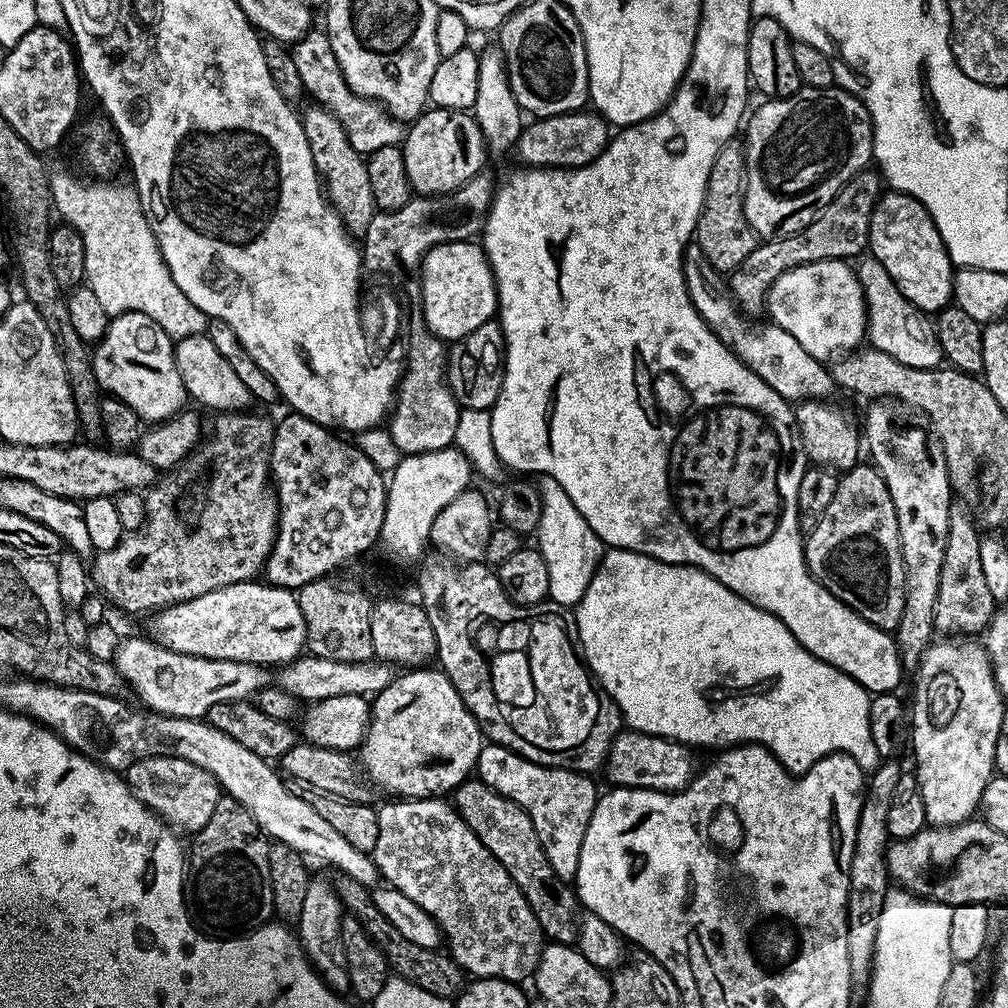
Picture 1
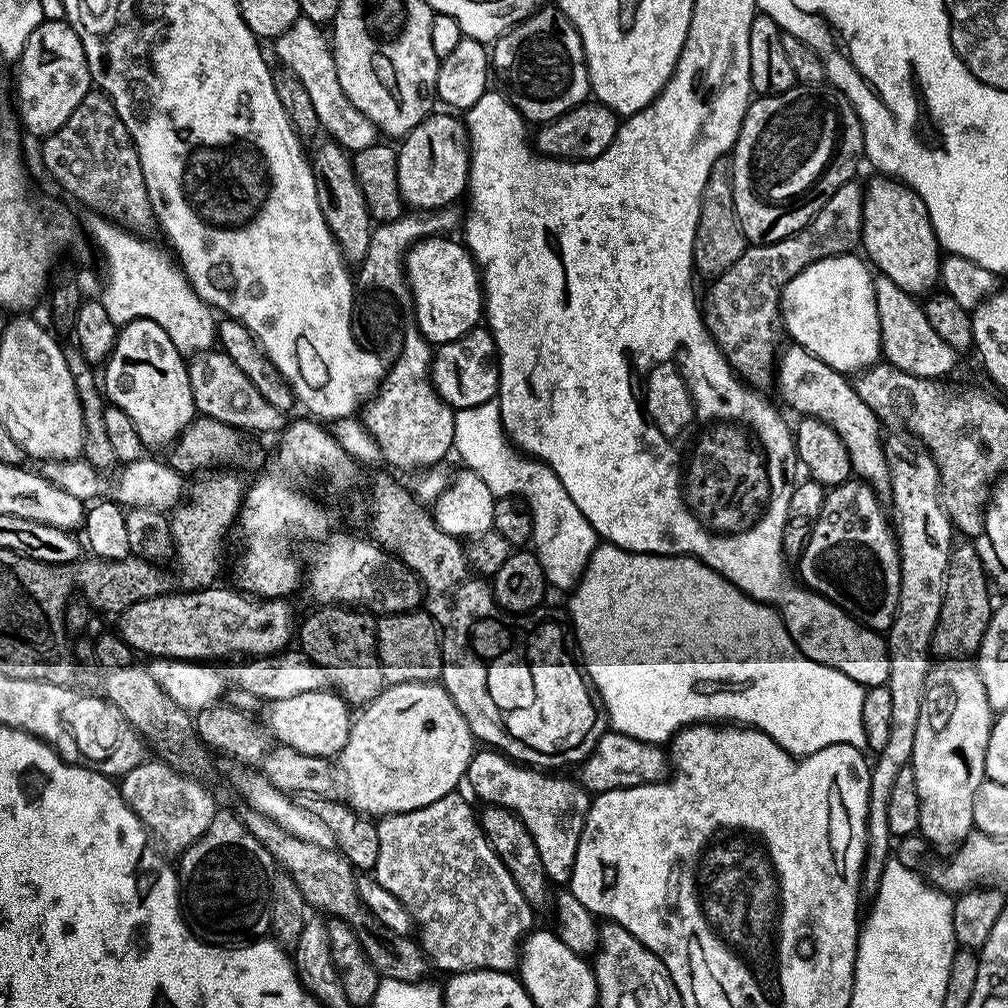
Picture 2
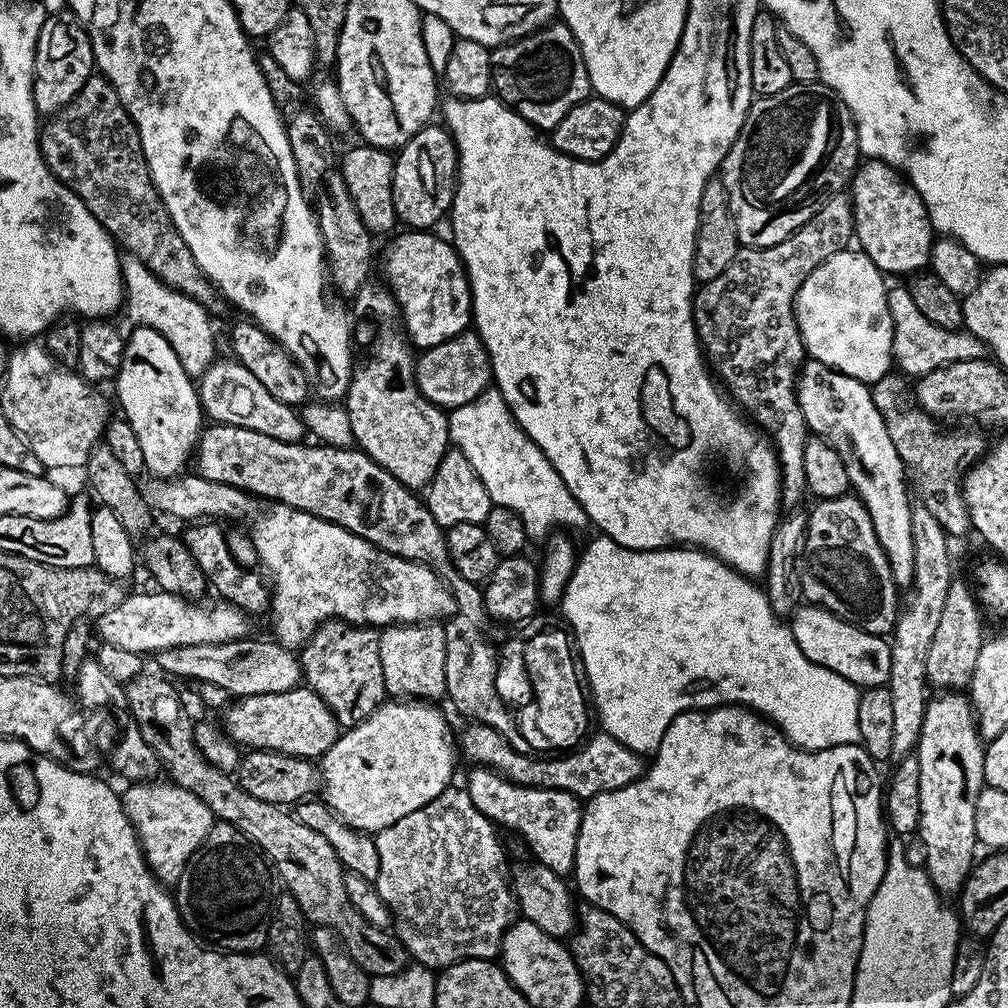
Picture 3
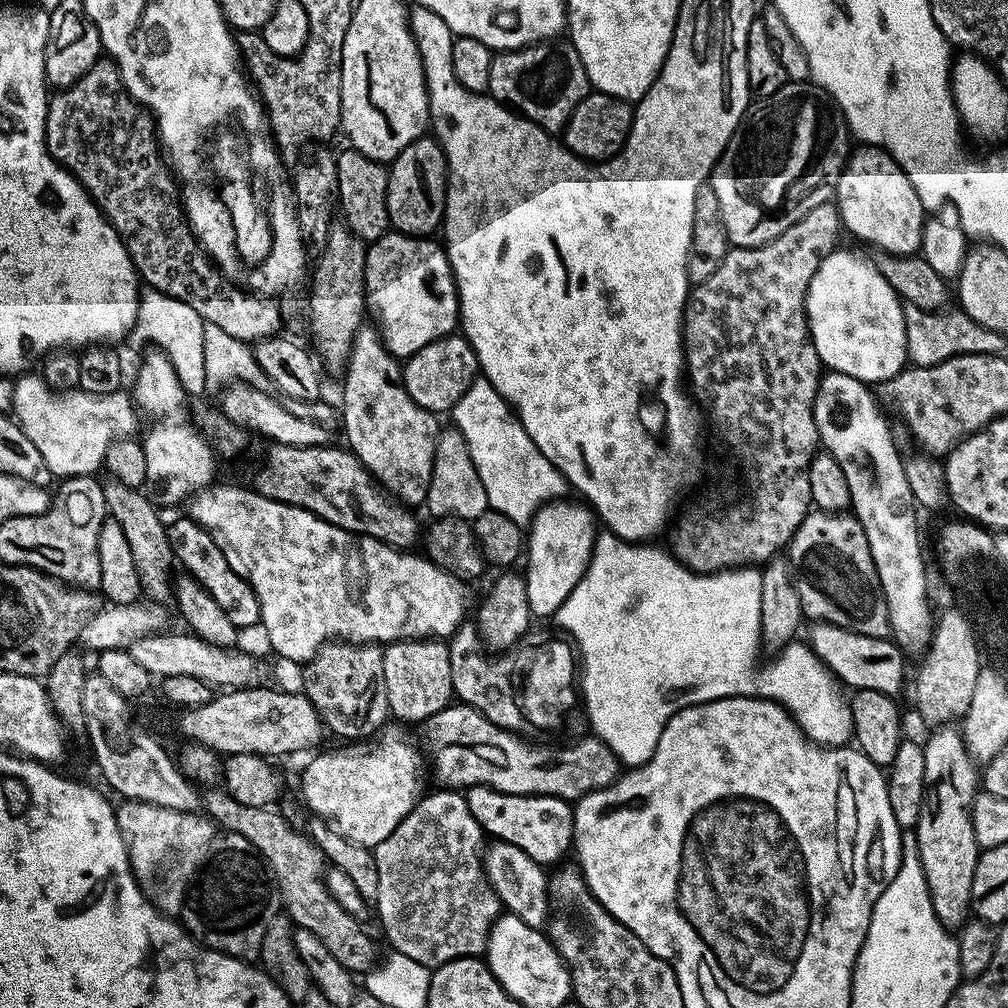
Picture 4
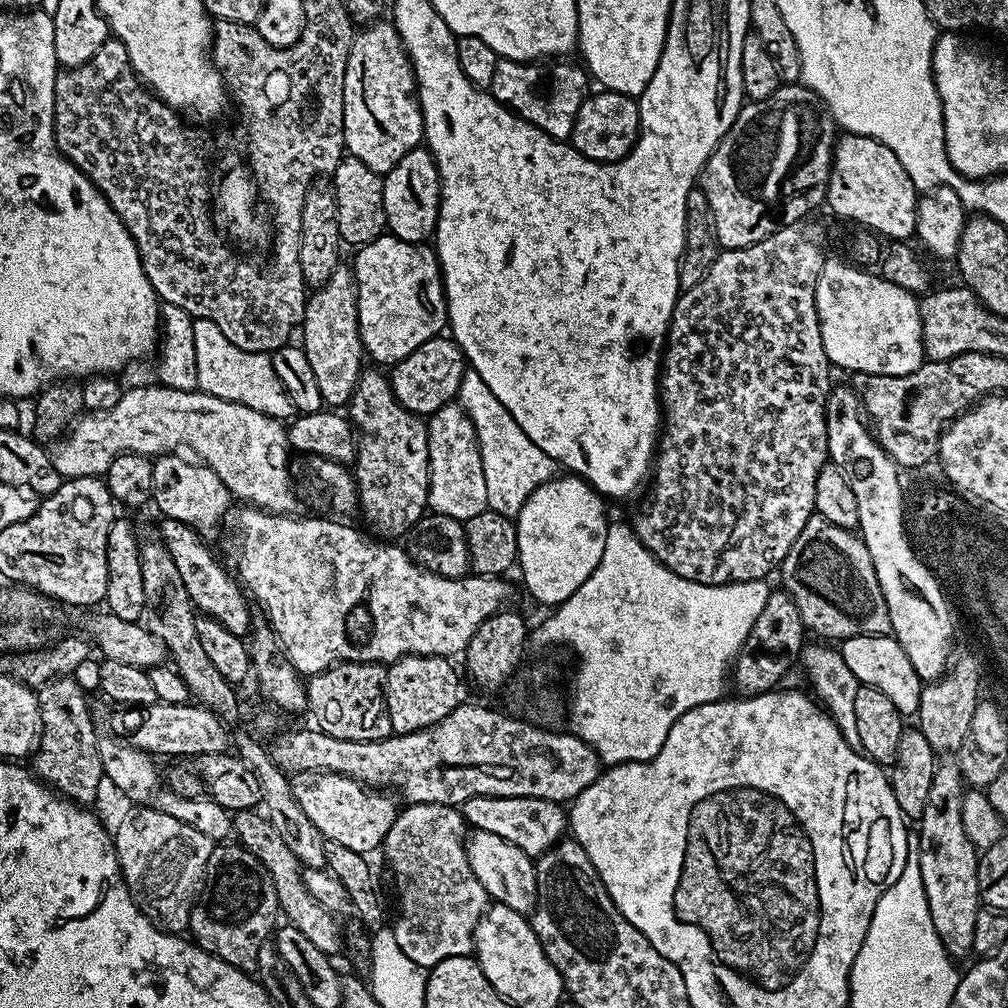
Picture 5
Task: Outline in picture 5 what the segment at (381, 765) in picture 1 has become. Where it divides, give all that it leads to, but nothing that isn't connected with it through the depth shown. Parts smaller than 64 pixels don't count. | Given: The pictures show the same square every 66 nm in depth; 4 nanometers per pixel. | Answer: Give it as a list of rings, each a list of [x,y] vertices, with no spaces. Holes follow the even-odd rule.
[[[298,772],[291,777],[293,796],[302,811],[314,822],[325,840],[333,840],[355,852],[372,854],[383,845],[390,826],[396,821],[398,804],[384,790],[359,784],[354,778],[333,772]]]

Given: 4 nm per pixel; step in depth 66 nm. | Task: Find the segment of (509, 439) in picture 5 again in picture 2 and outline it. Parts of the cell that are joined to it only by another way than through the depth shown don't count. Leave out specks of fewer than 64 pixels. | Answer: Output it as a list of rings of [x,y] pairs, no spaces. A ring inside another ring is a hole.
[[[496,400],[482,402],[482,406],[457,408],[455,414],[452,446],[455,455],[460,455],[459,463],[478,474],[478,478],[490,486],[493,496],[516,496],[528,503],[532,515],[530,544],[538,562],[542,562],[547,587],[565,590],[575,588],[584,577],[590,554],[594,554],[598,543],[594,526],[590,526],[586,514],[574,506],[574,498],[566,494],[566,486],[562,486],[558,474],[554,474],[548,464],[525,456],[510,443],[508,435],[504,433],[500,406]]]

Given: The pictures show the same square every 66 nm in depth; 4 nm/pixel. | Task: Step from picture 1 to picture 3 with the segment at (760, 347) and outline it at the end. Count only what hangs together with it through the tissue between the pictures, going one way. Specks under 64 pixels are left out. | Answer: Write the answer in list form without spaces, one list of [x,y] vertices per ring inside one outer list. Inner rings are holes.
[[[809,359],[807,363],[800,369],[800,375],[796,377],[796,397],[798,404],[802,410],[802,418],[808,424],[808,430],[811,435],[821,436],[826,442],[830,442],[830,446],[834,446],[834,450],[838,450],[838,458],[842,458],[842,466],[846,466],[846,474],[848,475],[848,483],[851,491],[866,506],[866,510],[870,514],[870,520],[874,522],[874,532],[878,534],[878,542],[882,542],[882,550],[886,550],[886,558],[890,562],[890,570],[894,574],[894,582],[897,589],[904,590],[911,585],[912,575],[914,574],[914,534],[912,533],[912,510],[914,500],[908,497],[908,488],[910,492],[910,480],[906,475],[906,469],[902,458],[898,454],[898,450],[894,450],[894,442],[890,442],[890,433],[886,431],[886,422],[882,422],[882,414],[878,414],[878,406],[874,406],[874,398],[872,397],[872,389],[869,385],[864,384],[858,378],[850,378],[846,374],[842,374],[833,368],[827,368],[822,362]]]

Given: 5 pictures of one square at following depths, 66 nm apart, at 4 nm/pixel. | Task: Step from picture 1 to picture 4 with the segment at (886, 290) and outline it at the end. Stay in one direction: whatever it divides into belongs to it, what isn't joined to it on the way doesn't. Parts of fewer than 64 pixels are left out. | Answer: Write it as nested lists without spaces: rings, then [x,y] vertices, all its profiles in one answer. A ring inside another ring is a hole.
[[[904,304],[904,321],[906,322],[906,342],[908,358],[915,367],[934,366],[962,354],[997,355],[1001,351],[1002,337],[982,327],[974,318],[961,310],[928,311],[912,304]]]

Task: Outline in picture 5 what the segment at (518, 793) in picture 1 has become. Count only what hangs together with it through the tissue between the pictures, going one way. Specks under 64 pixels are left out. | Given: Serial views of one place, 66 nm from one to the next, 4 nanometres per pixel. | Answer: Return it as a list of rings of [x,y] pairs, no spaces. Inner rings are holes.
[[[475,796],[462,805],[465,821],[473,824],[476,832],[498,834],[506,838],[518,850],[528,856],[538,858],[547,848],[551,848],[566,832],[566,812],[561,805],[542,798],[525,796]]]

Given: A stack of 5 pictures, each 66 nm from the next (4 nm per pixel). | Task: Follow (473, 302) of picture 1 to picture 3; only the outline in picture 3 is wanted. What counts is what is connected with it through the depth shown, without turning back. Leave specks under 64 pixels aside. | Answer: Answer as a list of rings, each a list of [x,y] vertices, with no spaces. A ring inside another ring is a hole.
[[[404,230],[401,236],[391,237],[392,245],[384,256],[383,279],[398,302],[409,341],[420,350],[438,346],[472,324],[472,291],[468,285],[468,276],[464,273],[464,263],[451,243],[436,234],[432,230]]]

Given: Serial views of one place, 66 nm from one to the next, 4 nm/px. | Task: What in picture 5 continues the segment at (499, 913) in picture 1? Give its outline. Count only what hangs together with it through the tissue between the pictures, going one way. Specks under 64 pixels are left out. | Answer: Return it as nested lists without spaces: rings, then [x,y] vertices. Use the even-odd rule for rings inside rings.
[[[408,804],[397,811],[396,821],[390,826],[390,830],[386,834],[382,845],[382,853],[384,852],[385,858],[388,859],[388,868],[392,871],[393,878],[396,879],[396,900],[400,903],[400,913],[397,914],[396,921],[391,921],[390,924],[392,933],[398,942],[398,946],[402,946],[402,954],[406,954],[406,958],[410,958],[425,970],[431,970],[434,965],[438,962],[442,962],[446,958],[472,956],[474,952],[476,927],[478,926],[478,922],[484,917],[484,913],[487,912],[490,907],[488,891],[482,886],[482,882],[478,882],[478,878],[474,876],[474,870],[468,861],[468,849],[466,847],[464,828],[466,829],[466,821],[464,813],[459,807],[451,804]]]

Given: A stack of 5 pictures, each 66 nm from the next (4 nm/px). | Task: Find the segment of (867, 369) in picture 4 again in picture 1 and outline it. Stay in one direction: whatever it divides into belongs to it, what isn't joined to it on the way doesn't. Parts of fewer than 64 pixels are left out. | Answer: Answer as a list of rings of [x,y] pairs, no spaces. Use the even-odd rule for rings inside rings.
[[[814,260],[782,273],[768,291],[766,312],[771,323],[798,338],[798,346],[815,360],[847,354],[859,347],[868,331],[868,311],[862,286],[851,263],[843,260]]]

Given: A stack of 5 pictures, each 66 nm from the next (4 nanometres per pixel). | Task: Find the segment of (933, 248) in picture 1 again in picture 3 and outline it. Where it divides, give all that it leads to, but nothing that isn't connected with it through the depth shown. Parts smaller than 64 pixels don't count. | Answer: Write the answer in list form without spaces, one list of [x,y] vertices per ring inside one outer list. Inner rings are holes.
[[[865,159],[852,176],[850,195],[856,223],[855,239],[857,241],[860,239],[859,247],[864,255],[869,256],[881,272],[885,274],[897,272],[898,275],[907,277],[909,274],[919,273],[929,267],[934,243],[932,222],[928,219],[928,211],[922,198],[901,173],[881,160]]]

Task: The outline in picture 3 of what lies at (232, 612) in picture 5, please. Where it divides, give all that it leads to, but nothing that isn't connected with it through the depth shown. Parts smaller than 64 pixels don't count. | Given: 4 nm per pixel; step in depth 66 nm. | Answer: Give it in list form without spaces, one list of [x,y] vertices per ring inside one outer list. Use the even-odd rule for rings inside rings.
[[[196,522],[182,532],[182,539],[187,546],[194,561],[205,575],[211,591],[216,591],[221,601],[230,603],[235,608],[242,609],[243,612],[255,614],[255,612],[267,613],[270,608],[270,588],[265,577],[259,571],[251,572],[248,568],[243,568],[238,561],[232,557],[232,552],[228,549],[228,540],[220,536],[221,525],[216,522]]]

